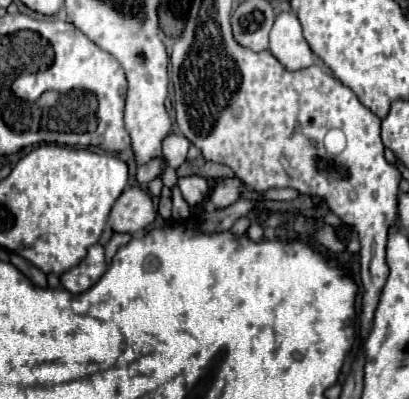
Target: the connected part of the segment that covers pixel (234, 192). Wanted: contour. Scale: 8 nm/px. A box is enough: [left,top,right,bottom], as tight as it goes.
[210,178,244,208]

